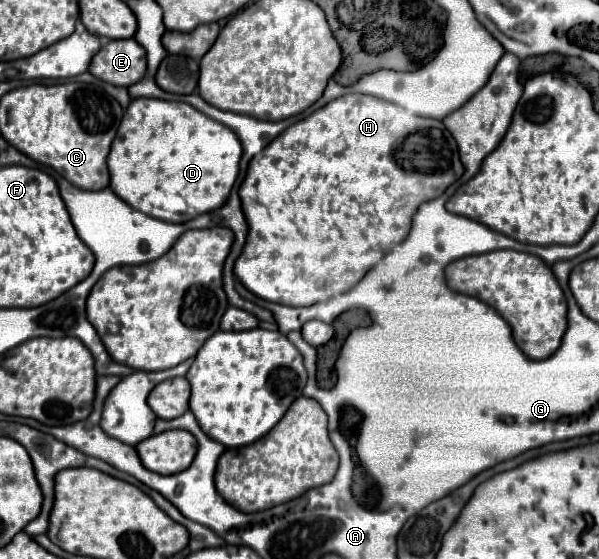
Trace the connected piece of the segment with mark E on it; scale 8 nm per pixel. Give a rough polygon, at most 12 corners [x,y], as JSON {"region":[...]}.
{"region":[[134,38],[110,40],[90,74],[128,88],[146,74],[146,52]]}

